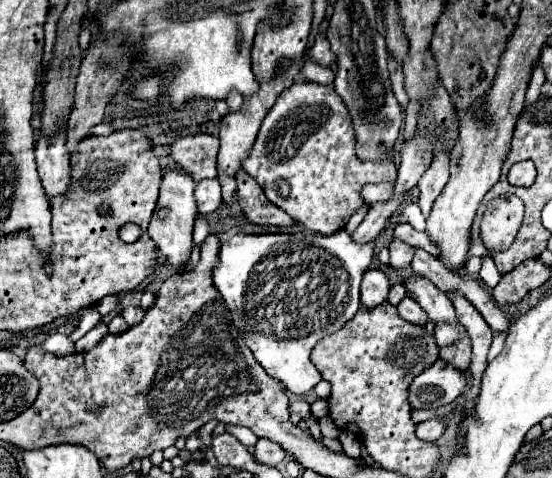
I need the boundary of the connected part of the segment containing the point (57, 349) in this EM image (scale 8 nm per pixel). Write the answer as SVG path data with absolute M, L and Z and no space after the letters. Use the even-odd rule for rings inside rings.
M51 334L41 342L41 346L53 354L73 354L75 352L73 342L65 334Z

